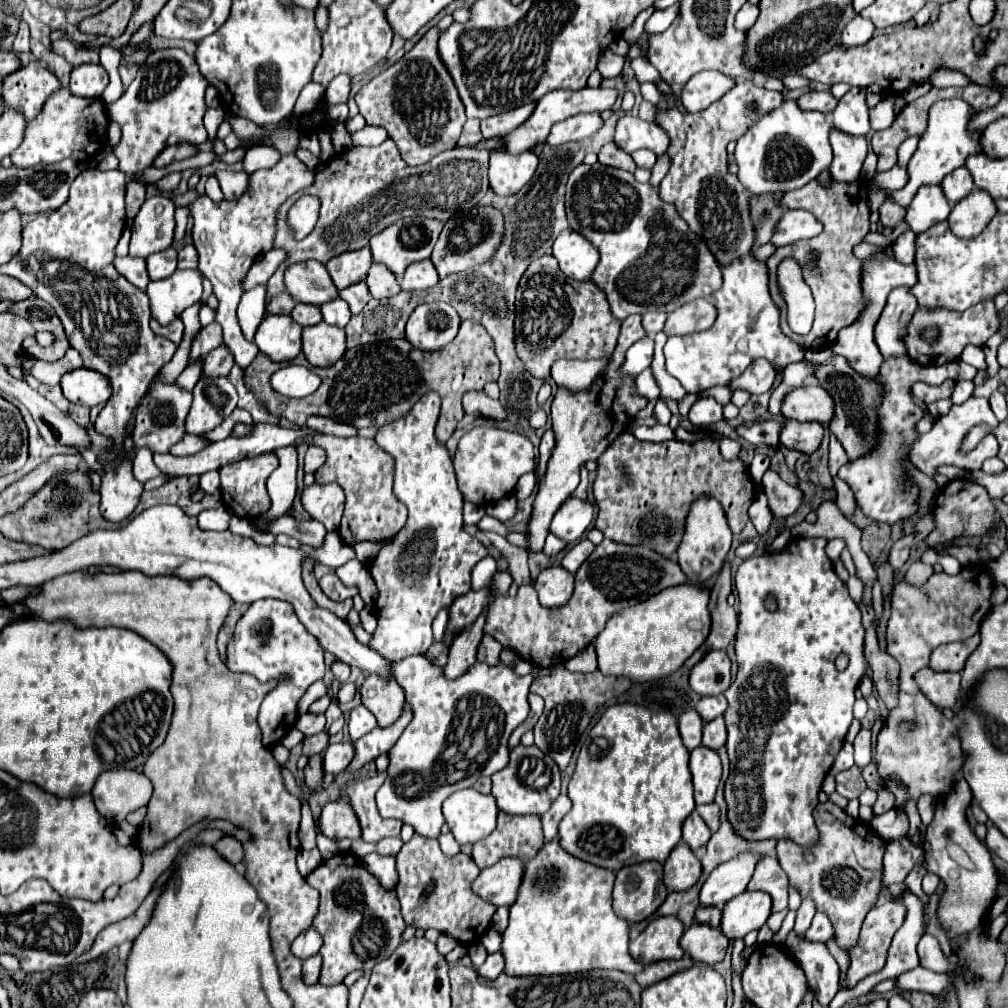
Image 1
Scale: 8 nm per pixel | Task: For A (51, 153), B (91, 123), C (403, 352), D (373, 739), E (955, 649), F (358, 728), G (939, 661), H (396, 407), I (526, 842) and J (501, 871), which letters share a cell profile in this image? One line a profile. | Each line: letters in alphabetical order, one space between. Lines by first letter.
A B
C H
D
E G
F
I
J

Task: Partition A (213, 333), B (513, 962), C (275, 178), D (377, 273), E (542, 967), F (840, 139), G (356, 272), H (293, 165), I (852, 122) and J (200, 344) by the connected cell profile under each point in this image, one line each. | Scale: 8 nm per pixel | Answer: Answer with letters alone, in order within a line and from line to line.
A J
B E
C H
D
F
G
I

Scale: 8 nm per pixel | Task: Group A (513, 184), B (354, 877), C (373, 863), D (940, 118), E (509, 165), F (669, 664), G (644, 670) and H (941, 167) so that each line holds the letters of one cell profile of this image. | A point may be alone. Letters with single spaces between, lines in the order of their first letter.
A E
B
C
D H
F G

